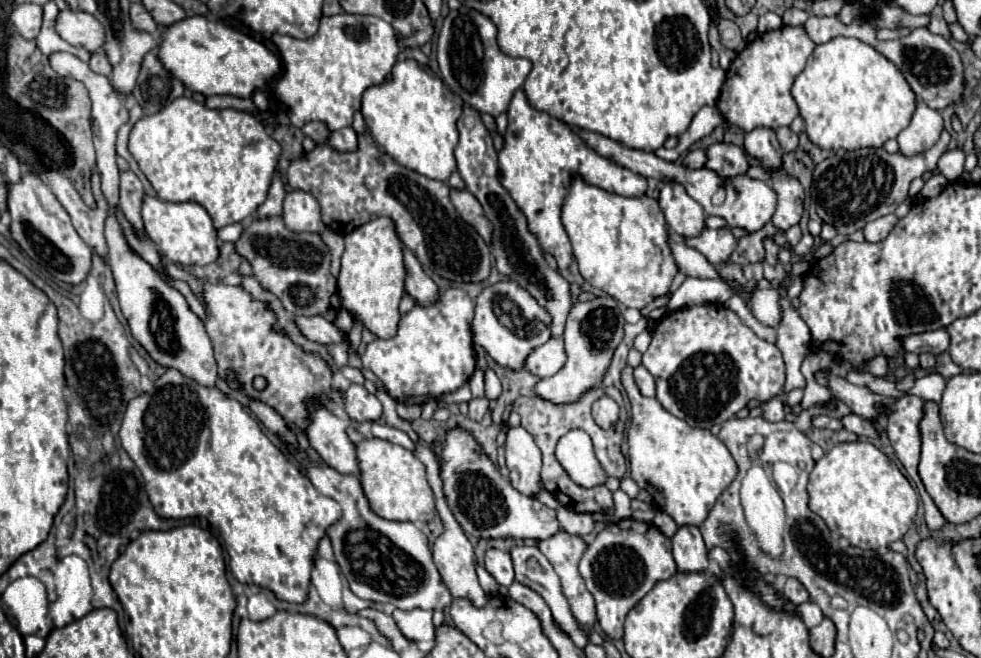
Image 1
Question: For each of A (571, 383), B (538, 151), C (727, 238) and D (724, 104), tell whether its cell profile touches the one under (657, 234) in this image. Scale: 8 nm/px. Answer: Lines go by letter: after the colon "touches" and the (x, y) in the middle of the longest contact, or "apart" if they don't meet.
A: touches (612, 298)
B: touches (590, 184)
C: apart
D: apart

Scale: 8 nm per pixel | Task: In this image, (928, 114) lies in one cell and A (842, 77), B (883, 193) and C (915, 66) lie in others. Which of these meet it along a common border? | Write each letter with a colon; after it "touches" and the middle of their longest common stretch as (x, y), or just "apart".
A: touches (909, 122)
B: touches (923, 150)
C: touches (927, 105)

